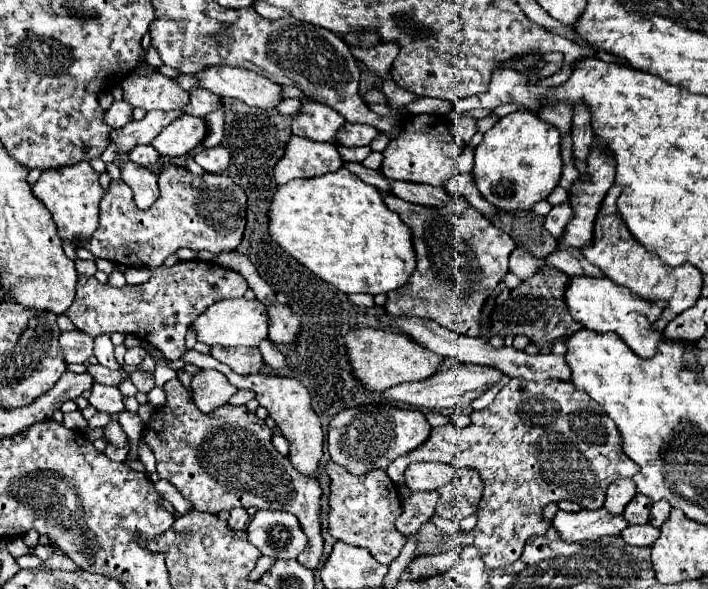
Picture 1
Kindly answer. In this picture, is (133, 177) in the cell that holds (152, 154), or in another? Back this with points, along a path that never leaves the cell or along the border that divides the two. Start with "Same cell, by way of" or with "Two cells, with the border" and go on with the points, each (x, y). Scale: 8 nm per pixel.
Two cells, with the border (125, 157), (127, 157), (130, 161), (137, 163), (137, 166), (144, 166), (147, 168), (150, 167)

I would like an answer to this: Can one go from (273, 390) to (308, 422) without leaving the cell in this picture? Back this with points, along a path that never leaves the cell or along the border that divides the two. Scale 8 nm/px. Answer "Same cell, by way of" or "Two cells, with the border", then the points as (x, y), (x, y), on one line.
Same cell, by way of (294, 402)

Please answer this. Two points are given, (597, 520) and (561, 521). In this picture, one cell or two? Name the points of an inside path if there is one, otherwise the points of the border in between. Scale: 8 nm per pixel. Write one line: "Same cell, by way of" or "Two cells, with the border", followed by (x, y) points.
Same cell, by way of (579, 520)

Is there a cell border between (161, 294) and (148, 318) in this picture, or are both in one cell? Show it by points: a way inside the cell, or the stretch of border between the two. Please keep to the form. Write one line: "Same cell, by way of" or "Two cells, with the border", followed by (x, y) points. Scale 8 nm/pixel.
Same cell, by way of (154, 306)

